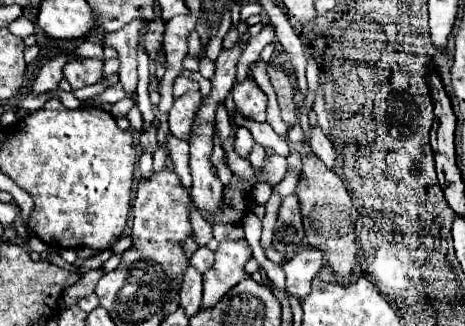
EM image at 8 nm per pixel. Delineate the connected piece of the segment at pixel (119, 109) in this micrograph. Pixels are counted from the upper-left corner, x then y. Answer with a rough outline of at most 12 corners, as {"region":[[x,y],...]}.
{"region":[[121,99],[111,105],[111,115],[121,119],[135,105],[131,99]]}

